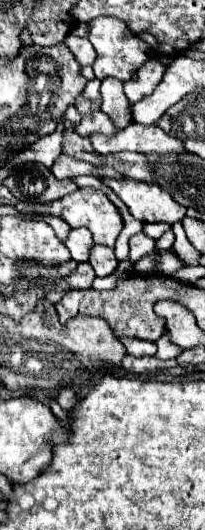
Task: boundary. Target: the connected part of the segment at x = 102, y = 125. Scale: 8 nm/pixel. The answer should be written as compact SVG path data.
M94 110L94 114L90 118L82 118L82 124L76 126L76 132L80 132L82 136L92 134L92 132L102 132L106 136L112 136L118 130L114 128L112 120L102 110Z

